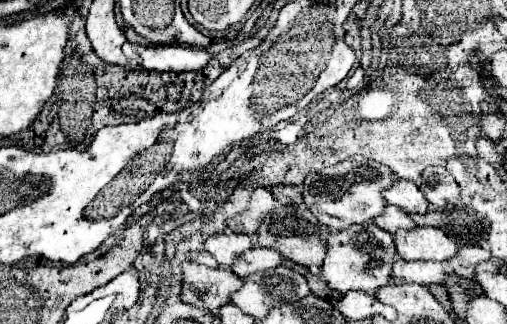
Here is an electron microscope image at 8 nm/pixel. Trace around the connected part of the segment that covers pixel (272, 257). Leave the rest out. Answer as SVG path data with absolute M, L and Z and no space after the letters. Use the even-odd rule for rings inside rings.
M252 248L246 254L242 254L242 258L238 258L238 262L234 262L232 270L240 278L246 278L250 274L272 270L274 266L280 266L280 264L282 264L282 256L278 252L274 252L272 248Z

